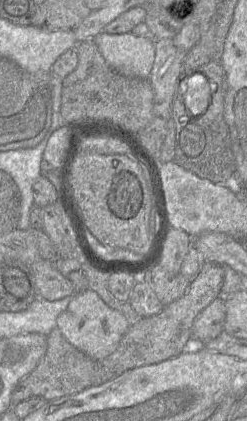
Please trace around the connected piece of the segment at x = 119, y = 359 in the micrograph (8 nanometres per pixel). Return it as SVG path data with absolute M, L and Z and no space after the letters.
M203 263L196 277L190 281L187 292L181 298L164 306L160 313L141 318L130 325L116 350L98 362L94 385L112 380L127 370L171 359L187 350L191 346L191 330L195 319L214 299L221 296L223 279L222 265Z

